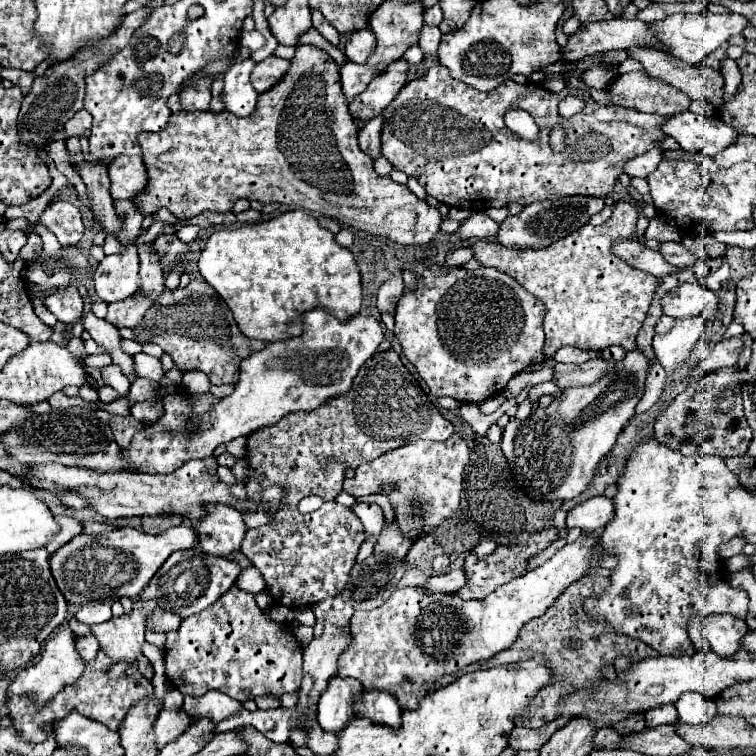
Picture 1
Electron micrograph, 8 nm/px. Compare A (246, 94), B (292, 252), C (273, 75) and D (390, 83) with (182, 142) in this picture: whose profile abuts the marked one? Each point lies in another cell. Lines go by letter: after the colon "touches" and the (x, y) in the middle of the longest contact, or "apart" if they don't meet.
A: touches (243, 116)
B: touches (307, 211)
C: touches (278, 81)
D: touches (349, 112)

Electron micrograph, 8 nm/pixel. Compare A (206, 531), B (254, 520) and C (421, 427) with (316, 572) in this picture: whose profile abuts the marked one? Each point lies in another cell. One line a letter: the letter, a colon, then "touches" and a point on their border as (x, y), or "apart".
A: touches (243, 539)
B: touches (262, 525)
C: touches (288, 508)

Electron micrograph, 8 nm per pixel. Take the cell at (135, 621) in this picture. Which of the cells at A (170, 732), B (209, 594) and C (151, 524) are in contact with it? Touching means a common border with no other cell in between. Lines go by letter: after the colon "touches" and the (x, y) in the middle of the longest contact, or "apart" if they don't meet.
A: apart
B: touches (149, 600)
C: apart

